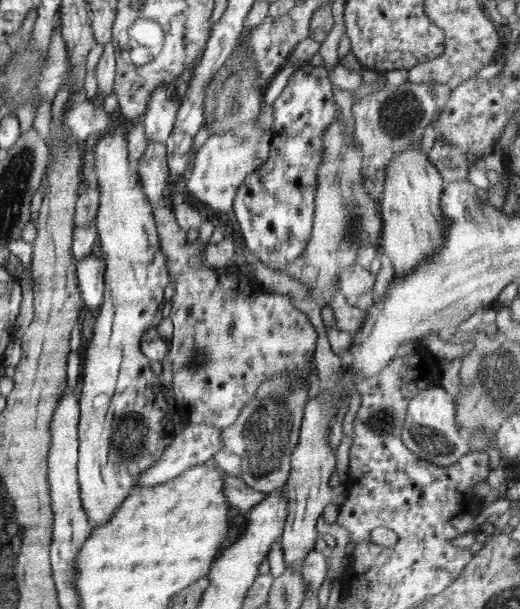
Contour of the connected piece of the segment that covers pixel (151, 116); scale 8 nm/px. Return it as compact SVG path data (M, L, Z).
M170 84L158 85L150 95L148 108L142 115L147 143L167 144L179 109L170 96L166 95L172 88Z

